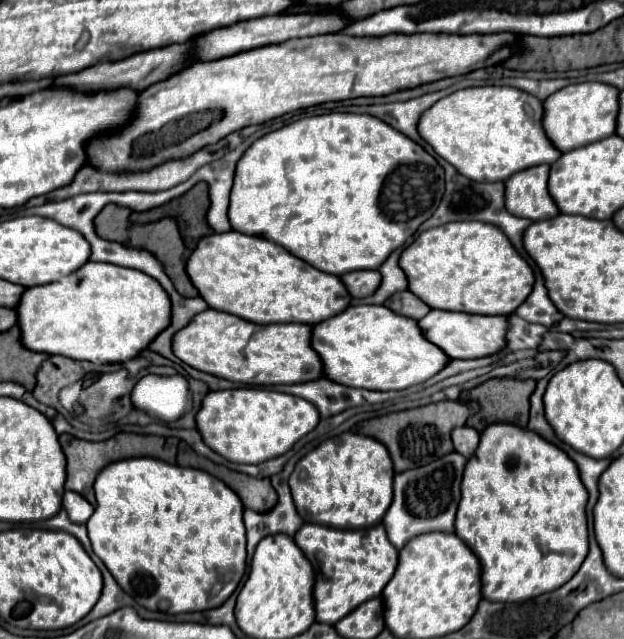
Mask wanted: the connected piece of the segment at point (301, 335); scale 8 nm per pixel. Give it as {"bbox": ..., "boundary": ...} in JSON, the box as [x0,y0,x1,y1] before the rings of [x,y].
{"bbox":[174,309,324,385],"boundary":[[[208,309],[176,333],[174,353],[194,369],[246,385],[306,383],[324,377],[320,355],[312,349],[312,325],[258,325],[232,313]]]}

